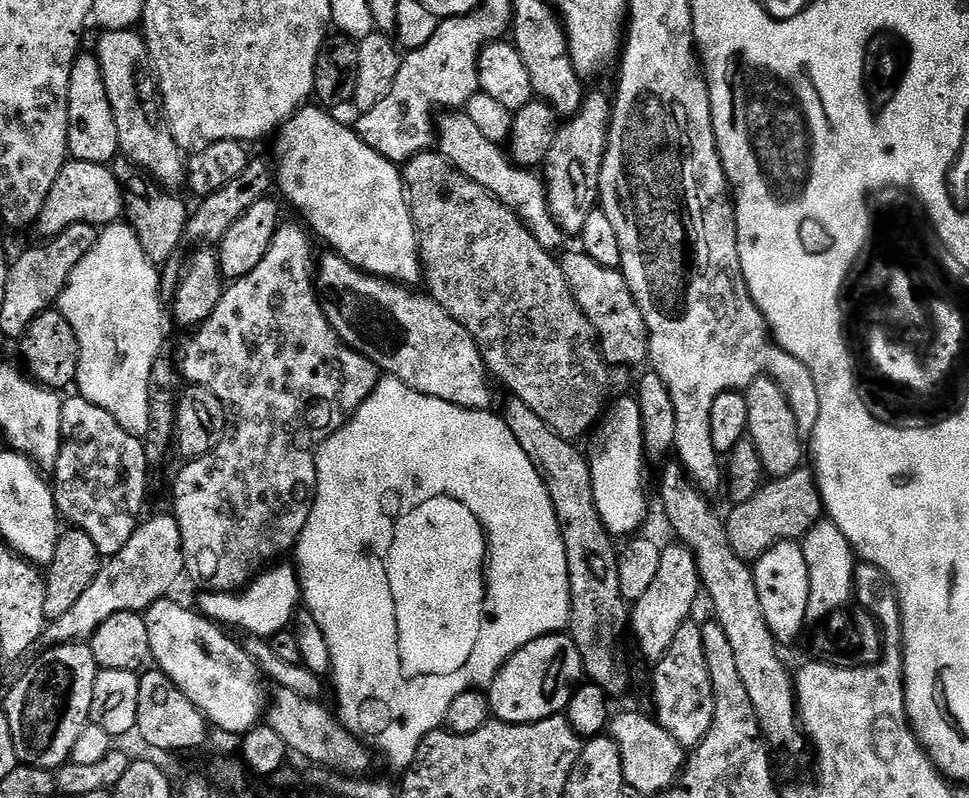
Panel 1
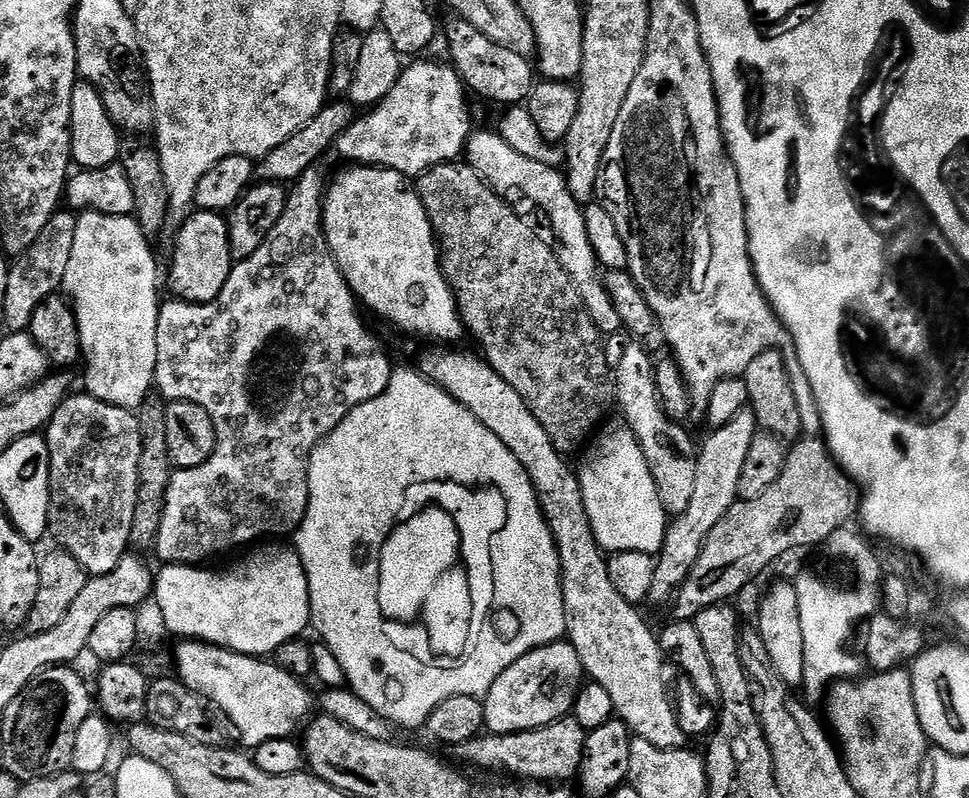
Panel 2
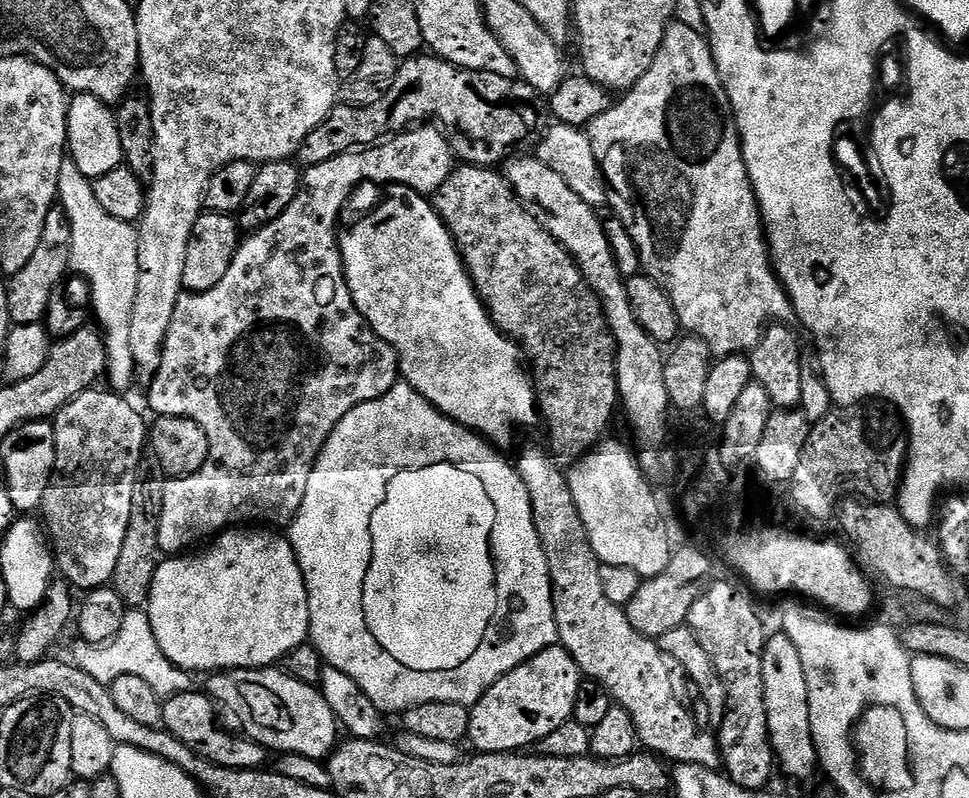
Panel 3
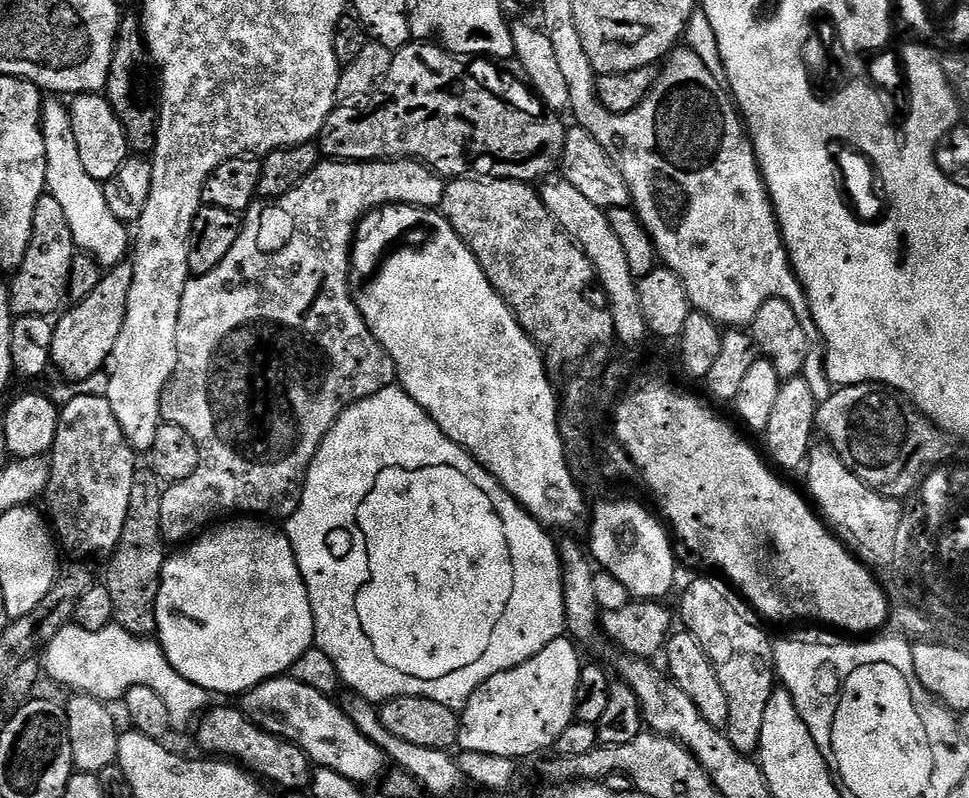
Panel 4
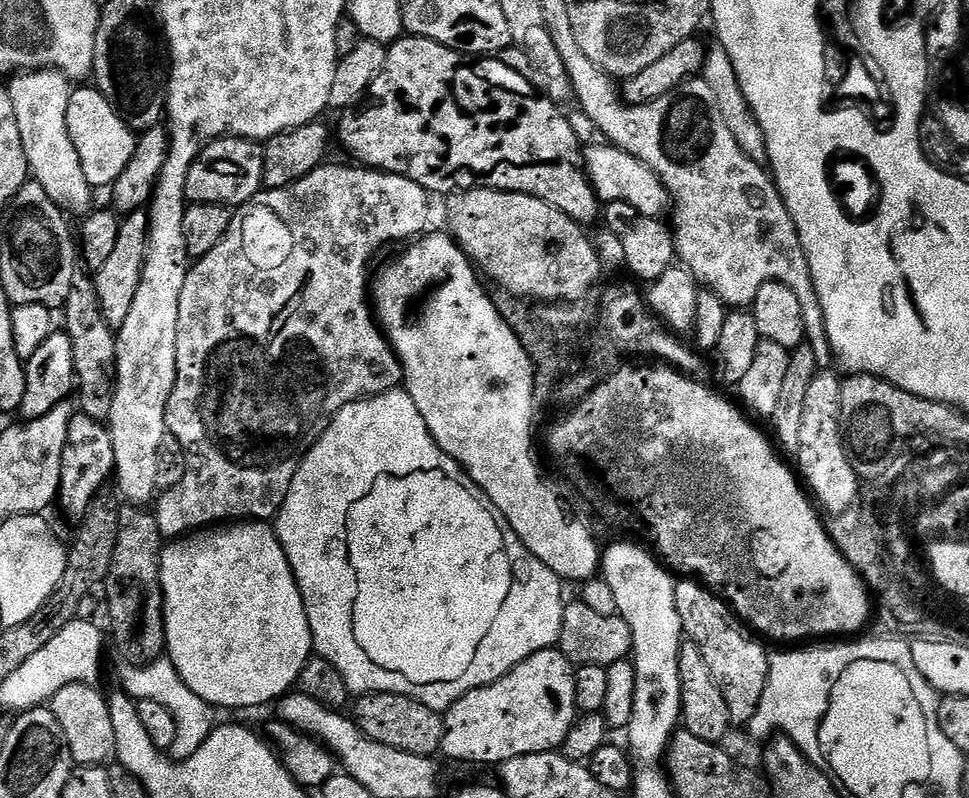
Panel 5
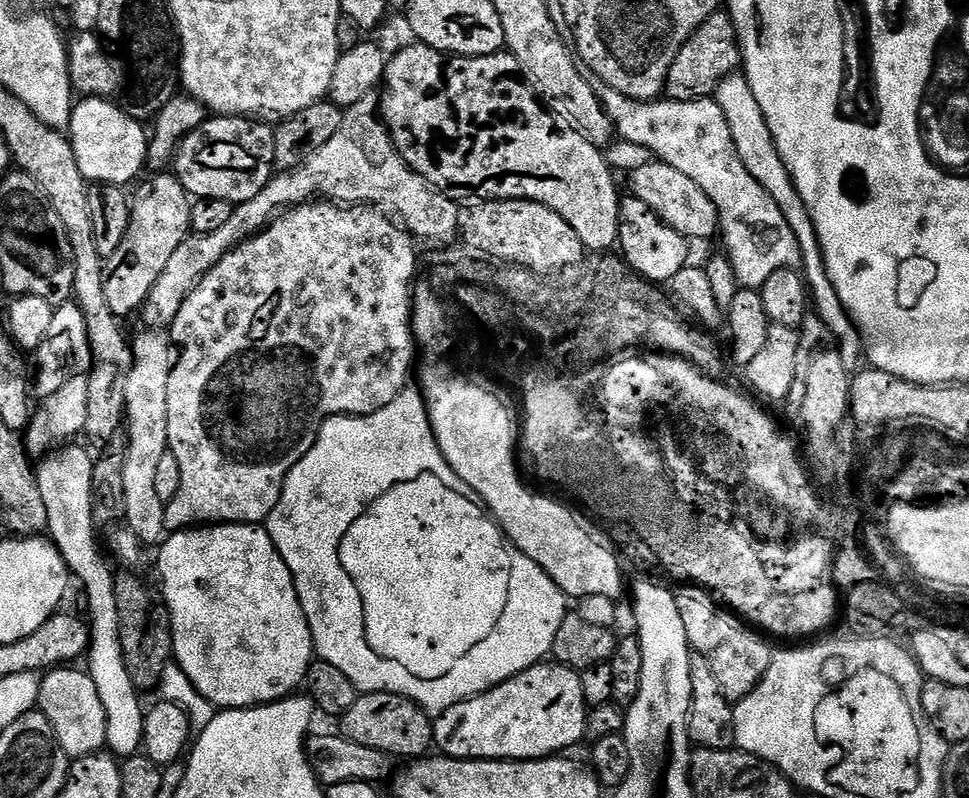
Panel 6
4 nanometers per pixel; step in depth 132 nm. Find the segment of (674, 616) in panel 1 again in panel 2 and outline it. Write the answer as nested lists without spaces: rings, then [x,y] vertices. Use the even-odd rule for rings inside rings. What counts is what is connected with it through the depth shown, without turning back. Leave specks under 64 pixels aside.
[[[746,407],[742,414],[737,414],[726,426],[711,429],[704,444],[699,445],[696,454],[696,469],[698,478],[694,482],[694,498],[686,506],[680,516],[675,517],[668,525],[668,533],[656,556],[654,570],[654,586],[650,586],[647,603],[664,604],[675,597],[677,591],[684,585],[684,579],[690,574],[710,530],[718,526],[722,514],[730,510],[740,499],[738,494],[738,478],[742,474],[742,466],[746,463],[746,454],[750,451],[750,442],[754,442],[758,429],[751,408]]]

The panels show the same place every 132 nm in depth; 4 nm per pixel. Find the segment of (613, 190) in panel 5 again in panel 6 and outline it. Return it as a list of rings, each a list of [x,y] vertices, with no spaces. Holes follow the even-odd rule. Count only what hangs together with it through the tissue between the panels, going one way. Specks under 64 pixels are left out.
[[[653,159],[652,163],[634,170],[630,174],[630,180],[632,180],[631,195],[646,202],[646,206],[650,206],[650,210],[654,210],[654,214],[658,214],[658,218],[666,222],[666,226],[678,230],[678,234],[682,234],[689,241],[708,240],[712,235],[717,235],[720,215],[714,202],[710,202],[702,186],[695,184],[691,178],[686,178],[686,174],[674,170],[674,166]]]

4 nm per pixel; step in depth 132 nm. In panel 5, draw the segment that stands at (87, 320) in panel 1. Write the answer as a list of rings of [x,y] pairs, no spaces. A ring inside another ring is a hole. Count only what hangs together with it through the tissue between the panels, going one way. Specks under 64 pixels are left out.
[[[51,70],[21,72],[13,75],[6,87],[14,102],[14,118],[18,118],[31,179],[40,184],[65,213],[87,213],[93,207],[94,189],[86,182],[86,174],[82,174],[82,162],[78,162],[78,150],[74,150],[74,142],[70,142],[70,130],[66,126],[70,95],[68,77]]]

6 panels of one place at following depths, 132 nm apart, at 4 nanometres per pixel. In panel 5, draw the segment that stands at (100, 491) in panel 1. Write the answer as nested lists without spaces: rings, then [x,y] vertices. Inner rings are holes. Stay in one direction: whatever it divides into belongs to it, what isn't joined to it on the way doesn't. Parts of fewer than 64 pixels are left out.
[[[83,414],[73,415],[70,430],[66,434],[66,450],[62,450],[62,478],[58,493],[58,508],[68,516],[83,518],[92,510],[104,483],[113,479],[116,471],[114,442],[107,427],[101,421]]]

